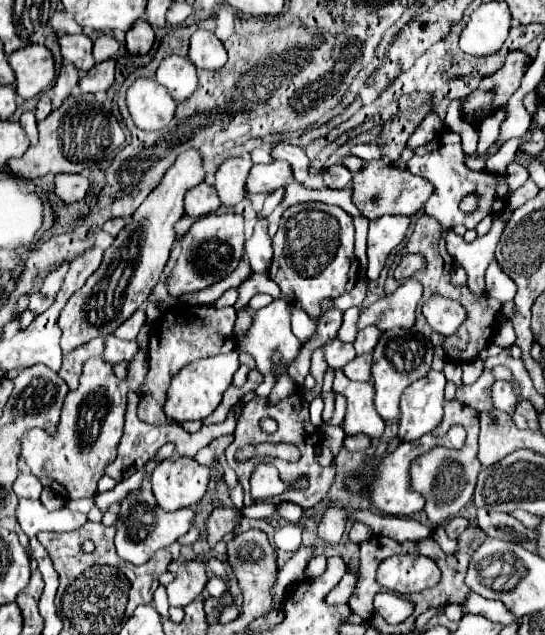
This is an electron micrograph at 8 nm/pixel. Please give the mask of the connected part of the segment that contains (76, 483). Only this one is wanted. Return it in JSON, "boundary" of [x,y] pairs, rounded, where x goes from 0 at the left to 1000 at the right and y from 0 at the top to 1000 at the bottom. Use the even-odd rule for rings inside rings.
{"boundary":[[[187,562],[154,572],[147,609],[121,622],[103,682],[55,676],[40,691],[40,720],[81,767],[92,767],[117,786],[165,783],[176,773],[191,735],[213,723],[213,704],[228,672],[231,622],[239,613],[239,600],[217,597]]]}

